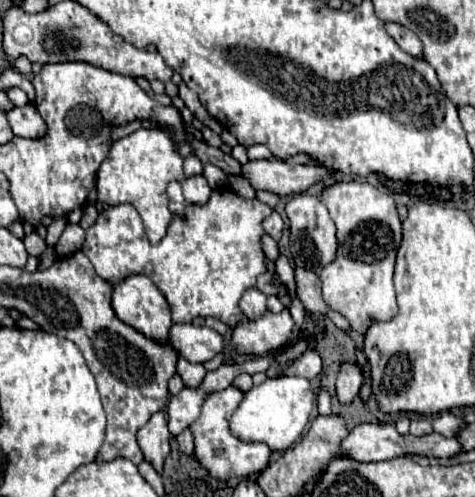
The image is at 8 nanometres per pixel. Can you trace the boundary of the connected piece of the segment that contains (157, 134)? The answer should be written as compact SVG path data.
M138 129L110 145L110 153L102 161L96 175L98 201L106 205L132 203L144 221L148 239L156 245L172 223L166 185L178 179L186 179L186 175L182 171L182 155L178 153L170 135L158 129Z

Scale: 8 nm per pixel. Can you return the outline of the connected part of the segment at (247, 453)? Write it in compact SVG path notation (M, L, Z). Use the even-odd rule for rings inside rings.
M230 385L224 391L216 391L206 397L200 417L190 425L194 439L196 439L196 449L194 449L196 459L200 461L200 465L204 469L208 469L218 479L258 475L260 471L264 471L270 465L272 449L266 443L242 441L236 435L232 435L232 431L230 431L230 417L238 409L242 399L244 399L244 393L234 385Z

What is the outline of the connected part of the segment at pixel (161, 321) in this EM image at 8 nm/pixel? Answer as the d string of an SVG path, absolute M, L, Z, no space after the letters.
M130 275L124 281L112 285L112 309L118 315L120 321L134 327L136 331L142 331L146 337L152 339L168 339L168 329L172 325L170 319L170 307L162 293L154 287L154 283L146 275Z

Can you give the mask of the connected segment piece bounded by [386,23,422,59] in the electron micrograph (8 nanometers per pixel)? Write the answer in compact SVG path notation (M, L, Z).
M386 23L386 31L402 47L402 51L406 51L406 53L410 53L412 57L418 57L418 59L422 57L422 43L410 29L402 27L400 23Z

